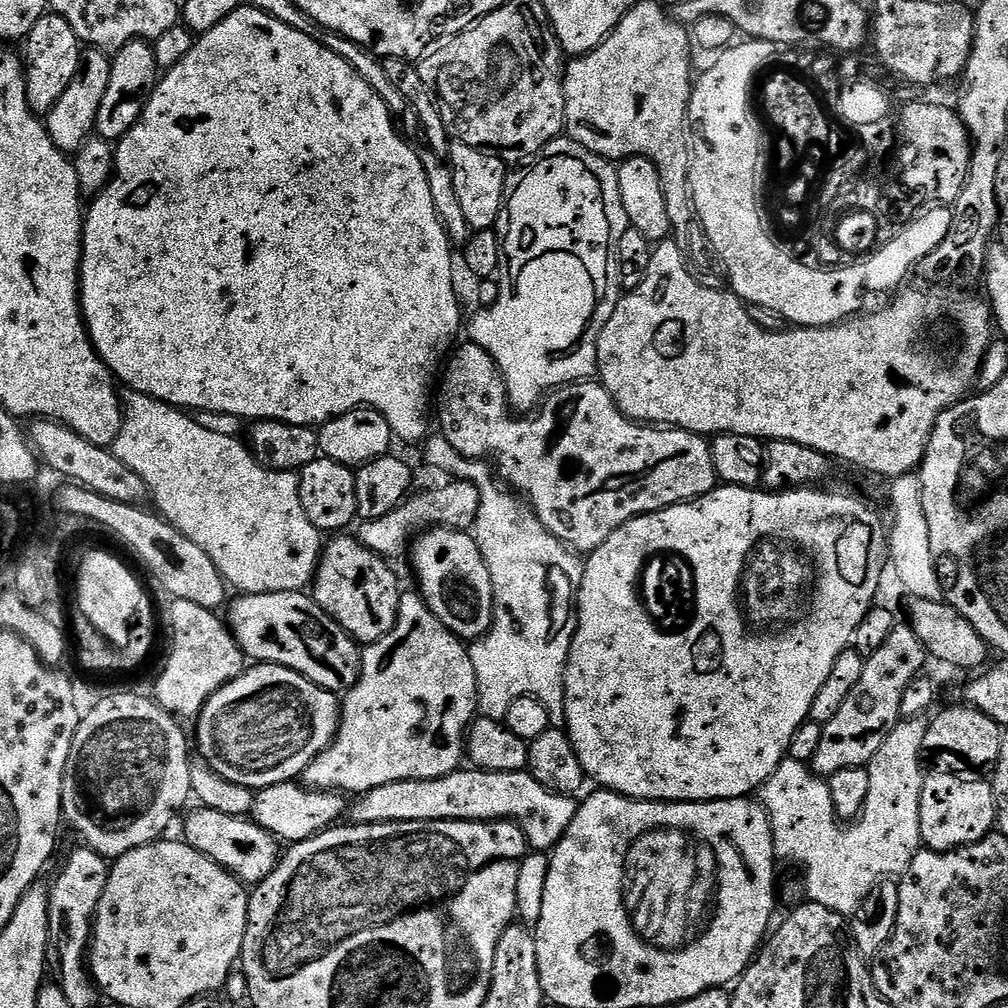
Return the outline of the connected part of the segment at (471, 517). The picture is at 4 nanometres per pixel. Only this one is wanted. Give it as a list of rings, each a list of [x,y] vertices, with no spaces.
[[[453,479],[452,484],[444,484],[433,492],[420,492],[409,495],[408,499],[390,514],[377,520],[365,520],[359,526],[358,538],[372,552],[385,558],[400,556],[409,551],[414,537],[429,528],[455,528],[457,530],[471,529],[478,518],[480,491],[470,480]]]

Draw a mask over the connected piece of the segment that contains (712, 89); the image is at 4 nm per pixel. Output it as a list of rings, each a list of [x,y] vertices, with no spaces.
[[[745,39],[731,48],[724,49],[715,57],[716,60],[704,73],[699,73],[692,89],[692,97],[688,103],[688,122],[693,129],[700,131],[704,140],[695,141],[690,152],[690,186],[692,201],[696,207],[696,220],[704,227],[708,240],[714,251],[720,255],[724,268],[728,271],[731,291],[735,292],[745,304],[753,309],[764,308],[780,317],[781,321],[801,328],[829,328],[832,324],[842,324],[845,320],[861,311],[860,303],[864,300],[864,291],[888,292],[899,289],[905,283],[908,271],[928,259],[928,255],[946,238],[954,216],[947,207],[932,206],[926,211],[926,218],[920,224],[907,226],[896,232],[894,242],[886,244],[886,251],[880,252],[876,260],[863,264],[861,268],[848,268],[848,272],[825,274],[824,272],[808,272],[808,268],[800,268],[800,264],[792,264],[784,252],[779,252],[768,240],[768,232],[764,228],[764,220],[760,212],[760,184],[769,179],[770,144],[764,135],[764,127],[752,108],[752,83],[757,76],[773,63],[778,52],[777,45],[769,40]]]

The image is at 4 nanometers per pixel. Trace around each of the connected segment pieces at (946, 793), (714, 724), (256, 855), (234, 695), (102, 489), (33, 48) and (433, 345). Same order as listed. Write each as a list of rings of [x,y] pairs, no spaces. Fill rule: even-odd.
[[[929,771],[924,778],[922,798],[920,799],[920,839],[925,849],[934,852],[953,852],[956,848],[964,848],[968,844],[986,838],[996,828],[996,796],[992,793],[992,785],[981,778],[974,782],[966,782],[954,774],[942,774]]]
[[[724,484],[724,485],[723,485],[723,486],[717,486],[717,487],[715,487],[715,488],[713,488],[713,489],[712,489],[712,491],[710,491],[710,492],[707,492],[707,493],[706,493],[706,494],[705,494],[705,495],[704,495],[704,496],[700,496],[700,497],[698,497],[698,498],[697,498],[697,500],[693,500],[693,501],[691,501],[691,502],[689,502],[689,503],[686,503],[686,504],[675,504],[675,505],[674,505],[674,506],[670,506],[670,507],[669,507],[669,508],[663,508],[663,509],[662,509],[662,510],[658,510],[658,511],[657,511],[657,512],[647,512],[647,514],[645,514],[645,515],[644,515],[644,516],[635,516],[635,517],[634,517],[634,518],[633,518],[633,519],[632,519],[632,520],[631,520],[631,521],[630,521],[630,522],[626,522],[626,523],[625,523],[625,524],[623,524],[623,525],[622,525],[622,527],[621,527],[621,528],[620,528],[620,530],[619,530],[619,531],[618,531],[618,532],[615,532],[615,533],[614,533],[614,534],[610,534],[610,538],[606,538],[606,542],[602,542],[602,546],[598,546],[598,547],[597,547],[597,548],[595,548],[595,550],[593,550],[593,552],[590,552],[590,553],[587,553],[587,556],[586,556],[586,559],[585,559],[585,560],[584,560],[584,561],[583,561],[583,565],[584,565],[584,573],[583,573],[583,574],[582,574],[582,582],[581,582],[581,583],[580,583],[580,590],[579,590],[579,592],[577,592],[577,593],[576,593],[576,633],[575,633],[575,634],[574,634],[574,638],[573,638],[573,639],[572,639],[572,645],[571,645],[571,646],[570,646],[570,654],[569,654],[569,655],[568,655],[568,665],[567,665],[567,666],[566,666],[566,670],[565,670],[565,671],[564,671],[564,728],[565,728],[565,729],[566,729],[566,731],[567,731],[567,734],[568,734],[568,737],[569,737],[569,738],[570,738],[570,742],[571,742],[571,743],[572,743],[572,745],[573,745],[573,746],[574,746],[574,754],[578,754],[578,762],[582,762],[582,770],[583,770],[583,771],[584,771],[584,774],[585,774],[585,777],[587,777],[587,779],[588,779],[588,780],[589,780],[589,781],[591,781],[591,783],[592,783],[592,780],[593,780],[593,782],[594,782],[594,783],[596,783],[596,786],[599,786],[599,787],[600,787],[600,788],[601,788],[601,789],[604,789],[604,790],[607,790],[607,791],[610,791],[610,792],[617,792],[617,793],[618,793],[618,794],[619,794],[619,796],[629,796],[629,798],[630,798],[630,799],[631,799],[631,800],[666,800],[666,801],[669,801],[669,802],[699,802],[699,801],[702,801],[702,800],[739,800],[739,799],[741,799],[741,798],[748,798],[748,797],[751,797],[751,796],[752,796],[752,795],[753,795],[753,793],[755,793],[755,792],[756,792],[756,791],[757,791],[757,790],[758,790],[758,789],[760,789],[760,788],[761,788],[761,787],[762,787],[762,785],[763,785],[763,784],[764,784],[764,783],[765,783],[765,782],[766,782],[766,778],[770,778],[770,774],[774,774],[774,770],[778,770],[778,766],[779,766],[779,765],[780,765],[780,764],[781,764],[781,762],[782,762],[782,761],[784,761],[784,760],[785,760],[785,759],[786,759],[786,757],[787,757],[787,756],[788,756],[788,747],[789,747],[789,746],[790,746],[790,742],[791,742],[791,741],[792,741],[792,739],[793,739],[793,738],[794,738],[794,734],[795,734],[795,733],[796,733],[796,731],[797,731],[797,730],[798,730],[798,726],[802,726],[802,725],[803,725],[803,724],[804,724],[804,722],[805,722],[805,720],[807,720],[807,719],[809,719],[809,717],[811,717],[811,715],[812,715],[812,707],[813,707],[813,706],[814,706],[814,698],[818,698],[818,690],[822,690],[822,686],[823,686],[823,684],[825,684],[825,683],[826,683],[826,678],[830,678],[830,670],[834,670],[834,662],[838,662],[838,654],[842,654],[842,653],[843,653],[843,652],[844,652],[844,651],[846,651],[846,650],[847,650],[847,648],[849,648],[849,646],[850,646],[850,645],[851,645],[851,644],[852,644],[852,643],[853,643],[853,641],[855,641],[855,638],[856,638],[856,631],[857,631],[857,630],[858,630],[858,626],[859,626],[859,625],[860,625],[860,623],[861,623],[861,622],[862,622],[862,618],[864,618],[864,617],[865,617],[865,616],[866,616],[866,614],[867,614],[867,613],[868,613],[868,611],[869,611],[869,610],[870,610],[870,609],[872,609],[872,607],[873,607],[873,606],[874,606],[874,601],[875,601],[875,600],[872,600],[872,599],[874,599],[874,598],[875,598],[875,596],[876,596],[876,591],[878,591],[878,590],[879,590],[879,588],[880,588],[880,579],[882,579],[882,578],[883,578],[883,576],[884,576],[884,568],[885,568],[885,572],[886,572],[886,565],[887,565],[887,564],[888,564],[888,563],[889,563],[889,560],[890,560],[890,557],[889,557],[889,554],[888,554],[888,532],[887,532],[887,531],[886,531],[886,520],[885,520],[885,517],[884,517],[884,520],[883,520],[883,518],[882,518],[882,517],[880,517],[880,516],[879,516],[879,514],[878,514],[878,513],[876,513],[876,512],[875,512],[875,510],[874,510],[874,509],[872,509],[872,504],[871,504],[871,502],[870,502],[870,501],[868,501],[868,500],[867,500],[867,498],[866,498],[866,497],[864,497],[864,496],[859,496],[859,494],[858,494],[858,493],[856,493],[856,492],[851,492],[851,490],[850,490],[850,489],[848,489],[848,488],[824,488],[824,487],[828,487],[828,486],[805,486],[805,487],[802,487],[802,488],[793,488],[793,489],[791,489],[791,490],[761,490],[761,489],[760,489],[760,488],[759,488],[759,487],[754,487],[754,488],[739,488],[739,487],[738,487],[738,486],[734,486],[734,485],[733,485],[733,484]],[[662,546],[674,546],[674,548],[675,548],[675,549],[676,549],[676,550],[678,550],[678,551],[679,551],[679,552],[688,552],[688,556],[689,556],[689,557],[690,557],[690,558],[691,558],[691,560],[692,560],[692,561],[694,561],[694,562],[695,562],[695,564],[696,564],[696,576],[704,576],[704,582],[712,582],[712,606],[710,606],[710,608],[708,608],[708,612],[706,612],[706,616],[704,616],[704,624],[696,624],[696,632],[688,632],[688,636],[687,636],[687,638],[658,638],[658,634],[657,634],[657,632],[656,632],[656,627],[654,627],[654,626],[653,626],[653,625],[648,625],[648,623],[647,623],[647,619],[646,619],[646,618],[645,618],[645,617],[643,617],[643,615],[642,615],[642,613],[641,613],[641,612],[640,612],[640,603],[639,603],[639,602],[637,602],[637,601],[636,601],[636,599],[634,599],[634,598],[633,598],[633,596],[632,596],[632,579],[634,579],[634,577],[635,577],[635,576],[636,576],[636,575],[638,575],[638,567],[639,567],[639,564],[640,564],[640,560],[641,560],[641,559],[642,559],[642,558],[646,558],[646,555],[647,555],[647,553],[648,553],[648,551],[650,551],[650,549],[652,549],[652,548],[661,548],[661,547],[662,547]],[[747,564],[748,564],[748,576],[749,576],[749,578],[750,578],[750,579],[752,579],[752,580],[753,580],[753,582],[754,582],[754,583],[756,583],[756,584],[761,584],[761,586],[762,586],[762,587],[764,587],[764,588],[772,588],[772,596],[752,596],[752,597],[750,597],[750,598],[749,598],[749,600],[748,600],[748,620],[747,620],[747,618],[746,618],[746,617],[744,617],[744,612],[743,612],[743,610],[742,610],[742,609],[740,609],[740,579],[742,579],[742,578],[743,578],[743,576],[744,576],[744,567],[746,567],[746,566],[747,566]]]
[[[203,806],[197,807],[197,809],[197,812],[190,813],[191,811],[189,811],[183,817],[185,820],[182,836],[194,850],[198,850],[209,856],[214,862],[218,862],[218,866],[226,869],[231,876],[236,876],[245,886],[261,884],[276,869],[282,855],[281,845],[272,833],[260,827],[255,820],[243,816],[222,814],[218,810]]]
[[[256,662],[245,667],[241,676],[229,684],[223,684],[204,703],[204,708],[194,721],[194,748],[200,751],[199,759],[206,762],[209,768],[238,786],[259,790],[286,784],[303,777],[317,754],[328,749],[336,736],[336,729],[340,727],[340,706],[337,693],[327,692],[302,674],[286,666]]]
[[[39,418],[31,421],[30,443],[39,459],[48,468],[53,468],[63,479],[68,482],[83,484],[84,487],[94,490],[111,500],[117,500],[123,504],[143,505],[149,499],[150,493],[146,482],[130,470],[116,456],[115,451],[107,447],[92,444],[84,436],[79,436],[74,430],[70,430],[65,424],[55,420],[42,420]]]
[[[45,14],[34,22],[30,34],[26,38],[28,53],[23,53],[22,63],[25,67],[26,102],[36,116],[47,117],[50,110],[66,94],[66,86],[74,82],[74,74],[78,74],[78,66],[82,55],[80,39],[70,30],[70,22],[55,14]]]
[[[247,6],[234,9],[225,20],[218,22],[218,26],[214,26],[214,30],[203,33],[193,43],[190,54],[186,54],[182,62],[167,69],[159,77],[140,120],[115,145],[116,168],[112,174],[112,180],[89,203],[92,205],[89,208],[87,205],[86,208],[84,246],[80,254],[80,310],[84,318],[84,326],[88,330],[88,339],[92,341],[93,348],[104,360],[104,365],[110,369],[113,377],[125,389],[153,396],[155,400],[161,400],[163,404],[171,404],[174,408],[234,414],[244,422],[278,420],[286,424],[319,426],[336,416],[352,412],[355,408],[372,408],[375,412],[380,412],[382,418],[386,418],[386,422],[390,422],[390,430],[397,441],[405,440],[408,444],[418,443],[417,445],[427,441],[430,429],[424,415],[430,412],[430,405],[434,400],[433,384],[438,376],[437,369],[435,372],[432,367],[436,363],[439,365],[453,347],[452,339],[460,328],[460,300],[456,297],[456,284],[452,281],[454,248],[444,230],[443,222],[436,217],[434,198],[430,198],[430,182],[426,178],[426,170],[420,161],[420,152],[412,149],[408,144],[411,143],[400,135],[397,121],[384,105],[384,99],[343,58],[331,52],[326,46],[322,46],[315,35],[294,30],[270,18],[270,14]]]

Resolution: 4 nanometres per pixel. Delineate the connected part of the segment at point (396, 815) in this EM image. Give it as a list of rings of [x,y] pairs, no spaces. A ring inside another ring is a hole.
[[[475,766],[466,768],[433,780],[399,780],[379,784],[374,790],[355,797],[356,805],[350,808],[351,823],[511,820],[526,834],[529,849],[547,853],[566,834],[570,822],[574,822],[577,801],[542,786],[542,782],[535,780],[527,770],[488,772]]]

